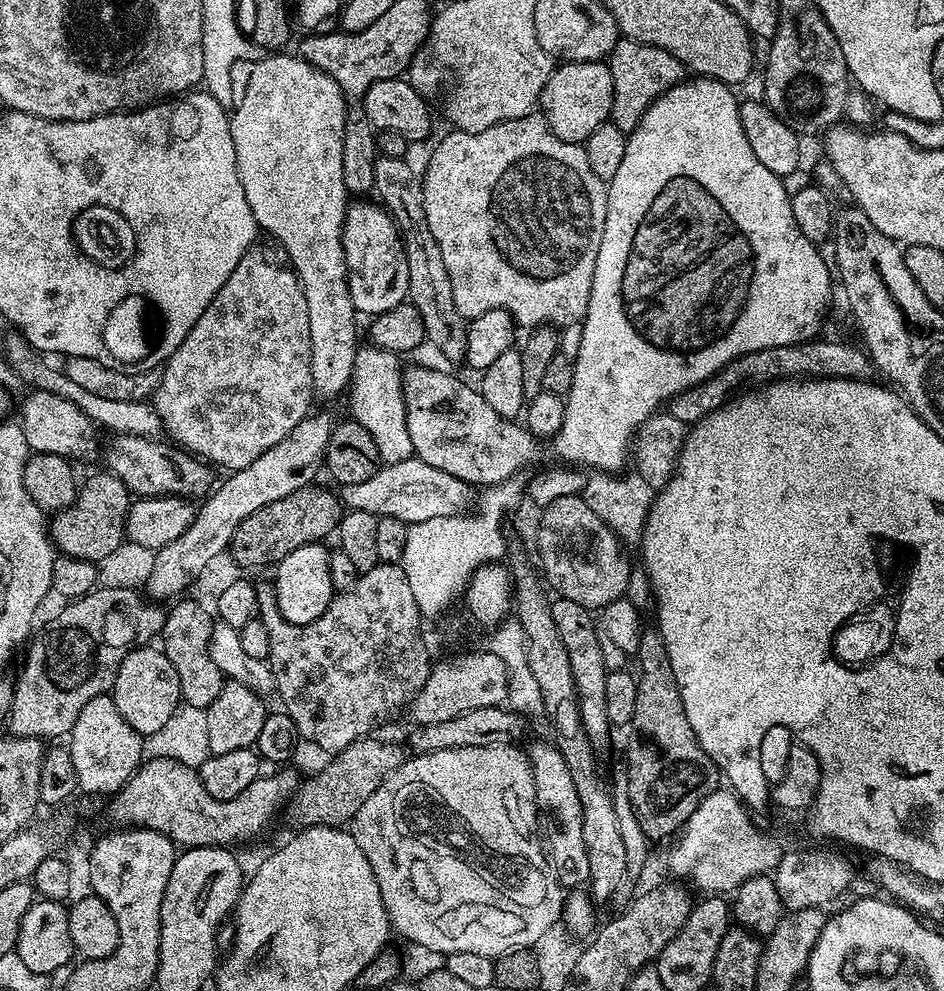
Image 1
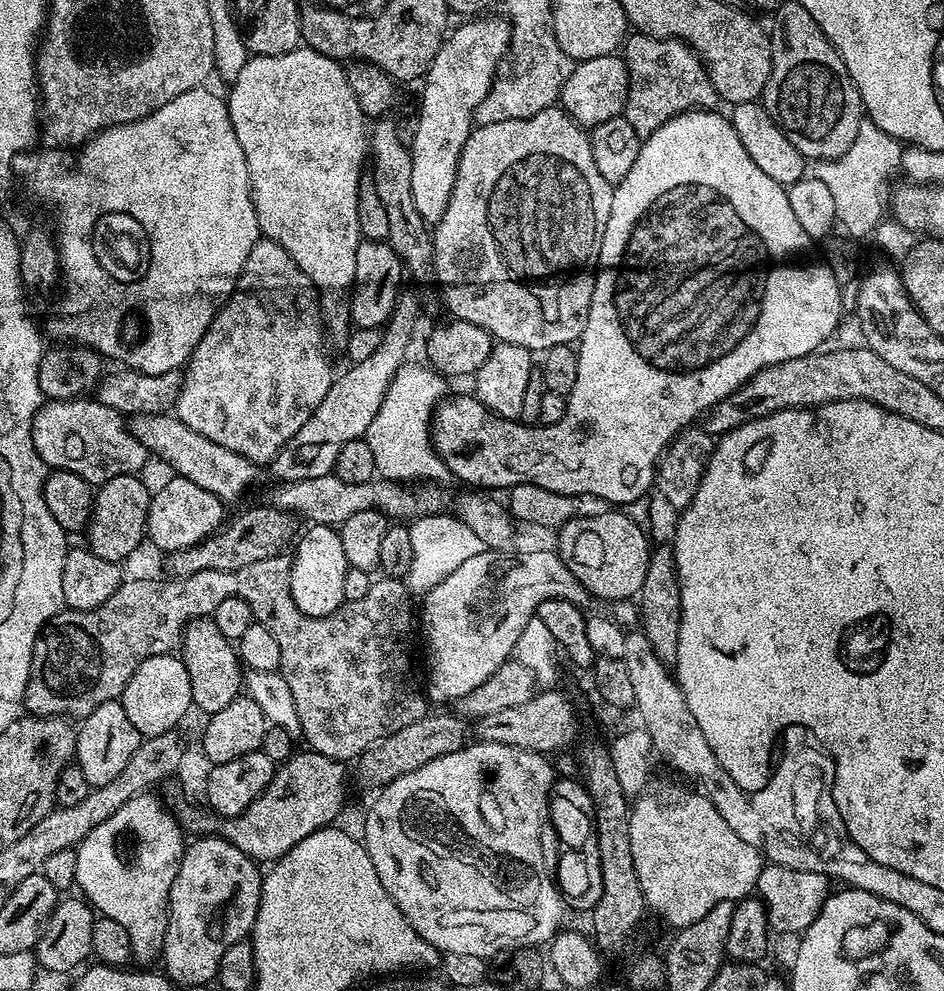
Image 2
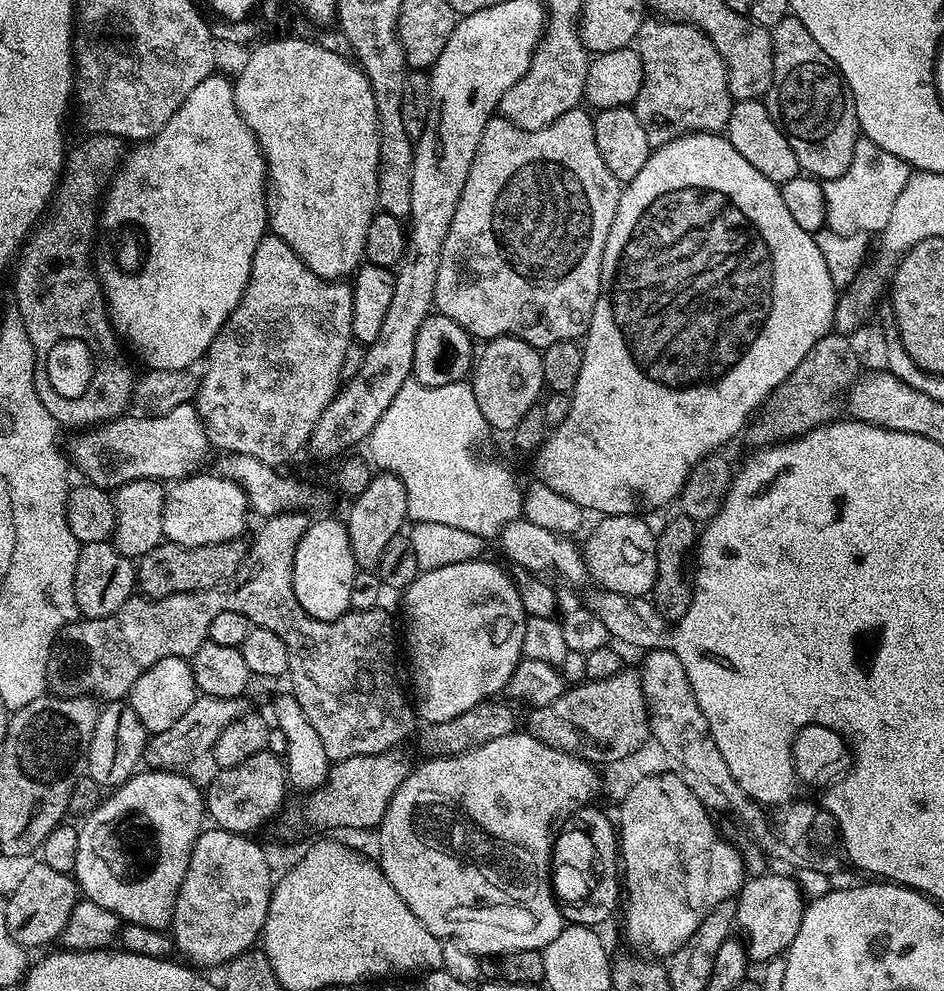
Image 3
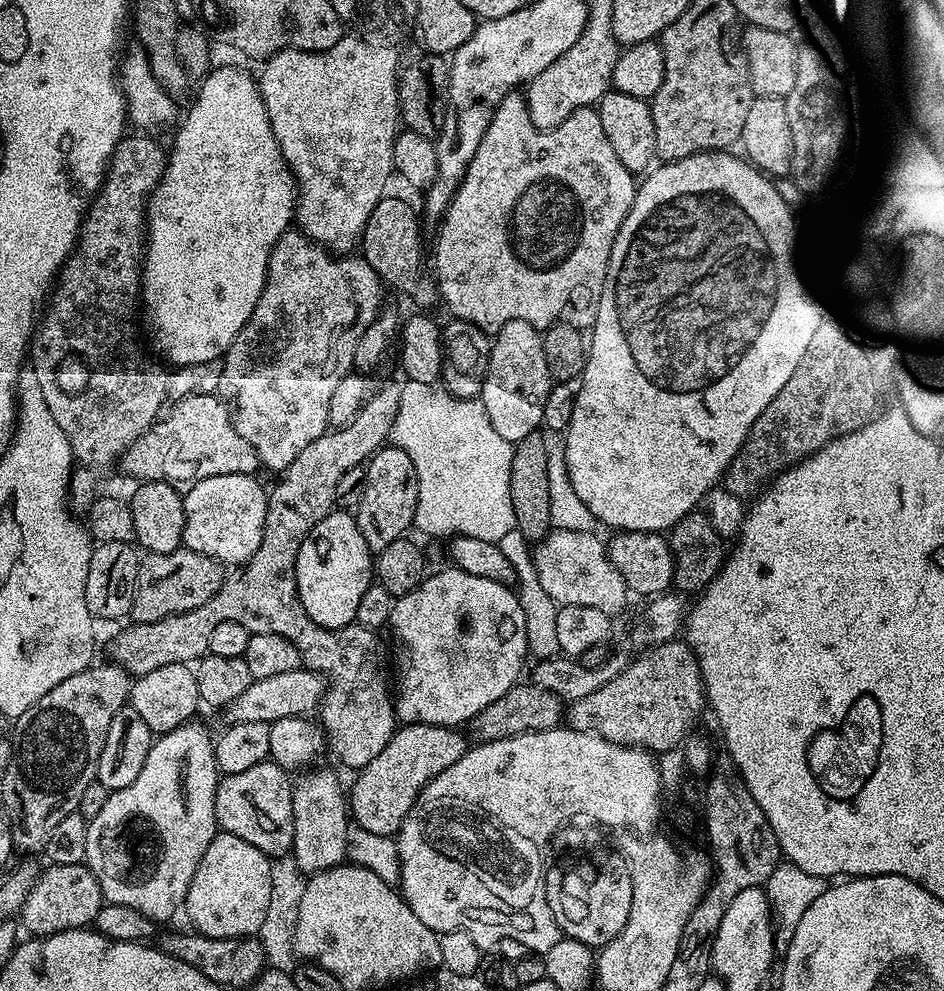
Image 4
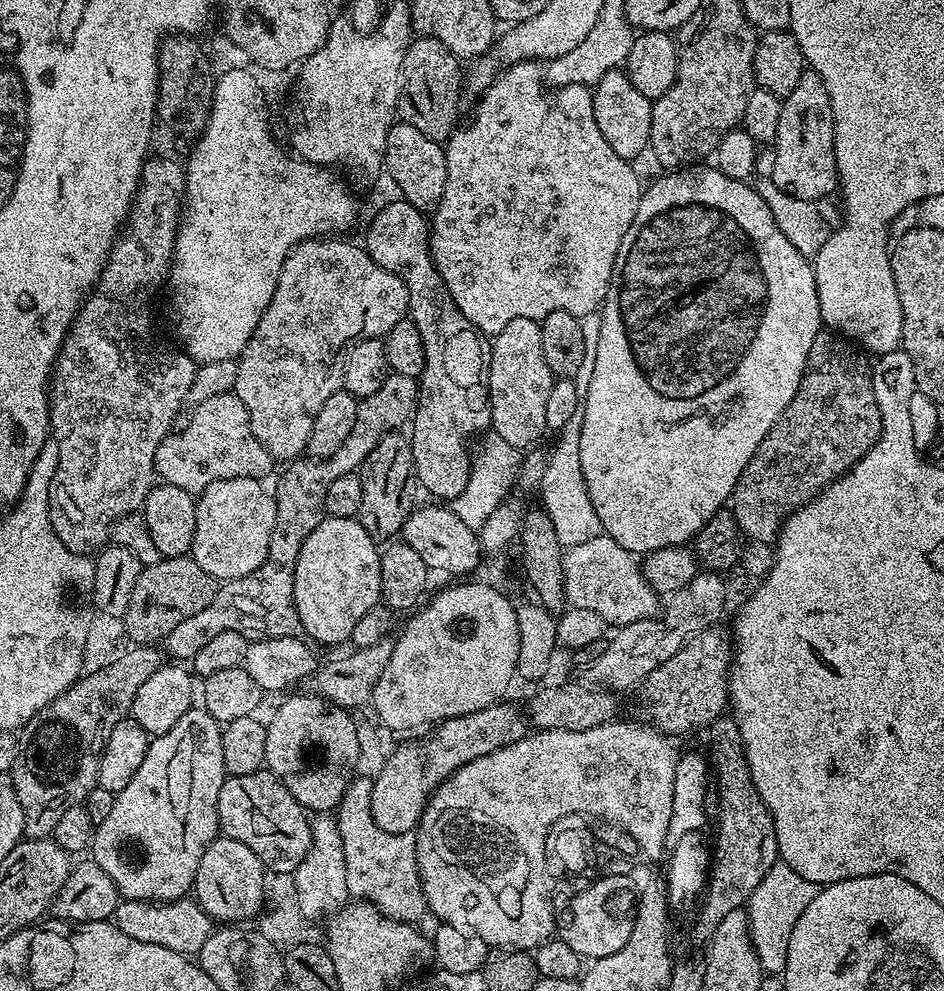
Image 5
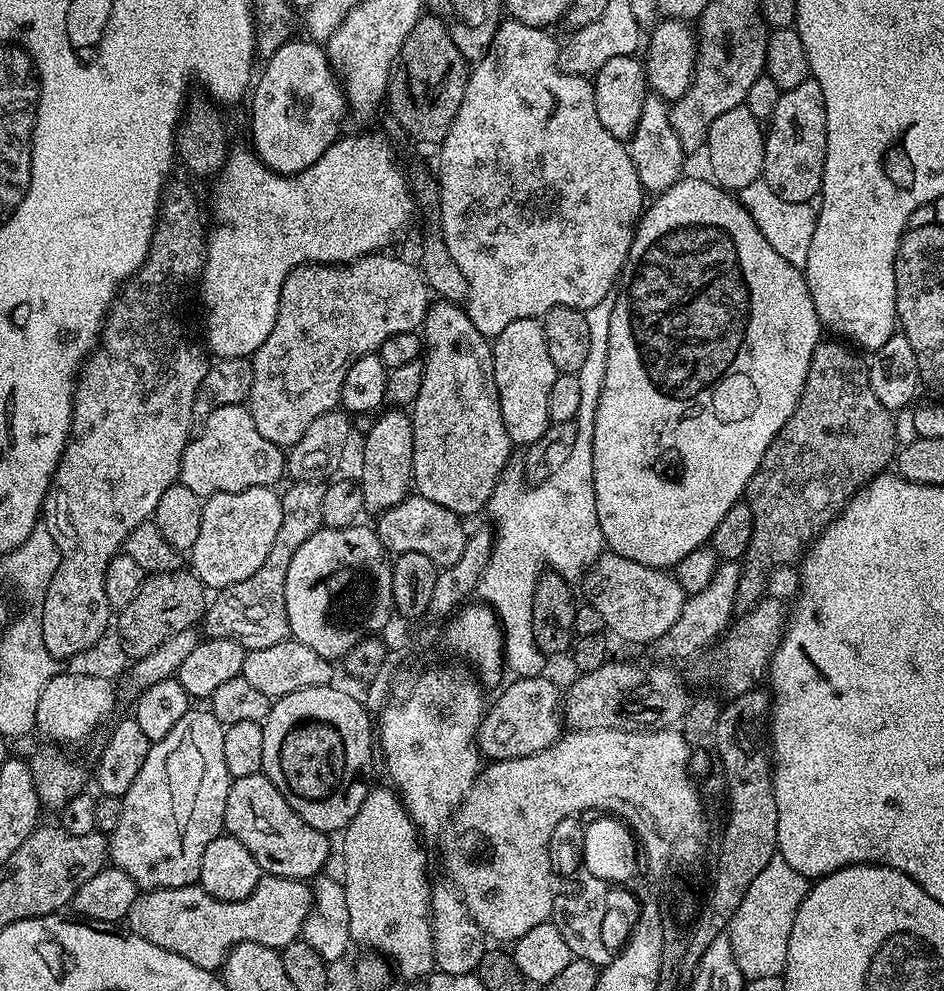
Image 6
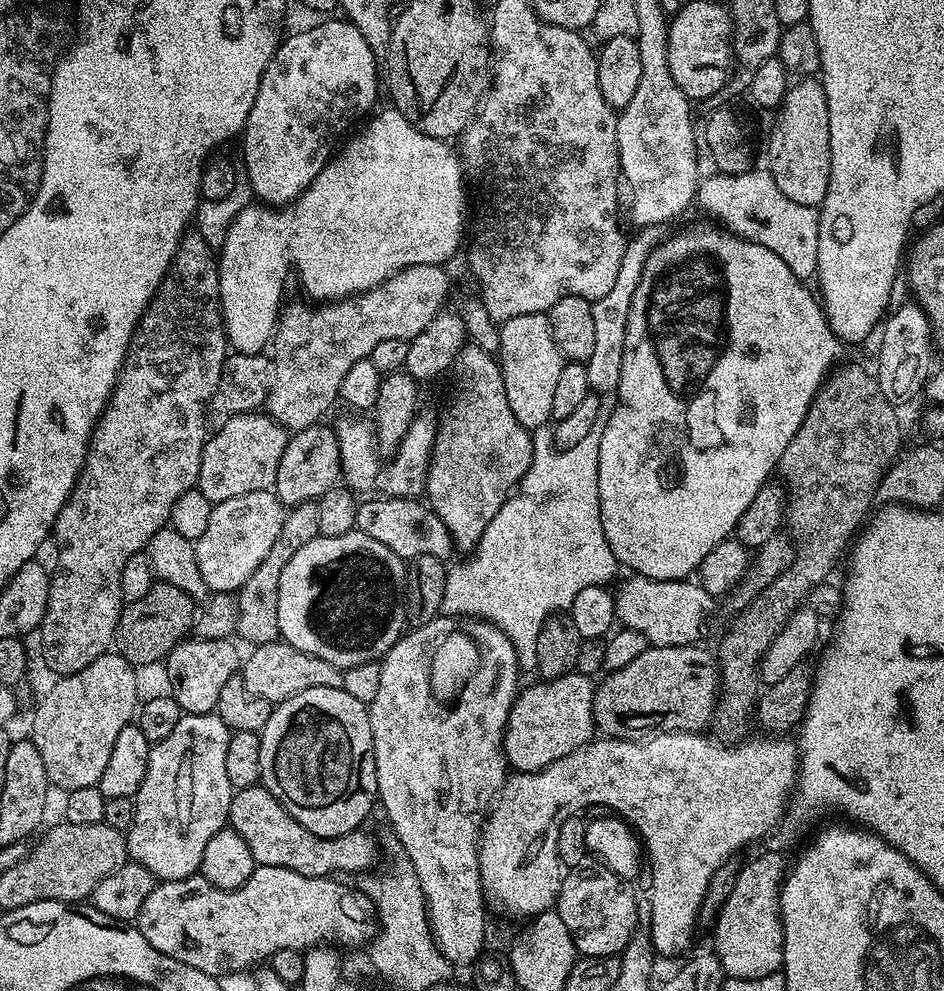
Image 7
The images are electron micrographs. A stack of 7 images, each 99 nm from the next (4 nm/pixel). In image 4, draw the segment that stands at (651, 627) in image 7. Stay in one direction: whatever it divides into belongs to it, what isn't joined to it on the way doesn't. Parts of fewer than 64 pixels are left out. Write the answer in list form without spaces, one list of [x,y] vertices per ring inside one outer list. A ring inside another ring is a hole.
[[[556,528],[535,545],[536,553],[530,560],[538,574],[538,582],[546,594],[558,606],[590,606],[602,610],[602,614],[613,618],[628,604],[630,593],[622,574],[608,557],[605,541],[596,537],[595,531],[575,532]]]

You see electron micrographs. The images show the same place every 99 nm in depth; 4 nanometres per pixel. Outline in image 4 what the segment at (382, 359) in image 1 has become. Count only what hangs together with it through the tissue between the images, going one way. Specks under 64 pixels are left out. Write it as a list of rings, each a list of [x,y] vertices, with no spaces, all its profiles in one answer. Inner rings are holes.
[[[405,379],[400,384],[398,414],[390,440],[410,458],[418,478],[415,531],[443,538],[482,538],[482,542],[504,542],[508,535],[513,535],[516,519],[510,502],[510,462],[514,462],[514,446],[490,426],[490,418],[479,398],[459,400],[443,386]]]

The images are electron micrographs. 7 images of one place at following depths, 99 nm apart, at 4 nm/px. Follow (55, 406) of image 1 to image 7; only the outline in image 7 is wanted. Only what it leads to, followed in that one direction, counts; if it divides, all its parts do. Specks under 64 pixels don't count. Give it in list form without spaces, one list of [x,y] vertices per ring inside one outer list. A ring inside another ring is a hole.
[[[263,411],[237,412],[216,433],[204,441],[202,466],[198,470],[196,487],[213,505],[241,494],[269,491],[275,485],[278,462],[288,445],[289,431]]]

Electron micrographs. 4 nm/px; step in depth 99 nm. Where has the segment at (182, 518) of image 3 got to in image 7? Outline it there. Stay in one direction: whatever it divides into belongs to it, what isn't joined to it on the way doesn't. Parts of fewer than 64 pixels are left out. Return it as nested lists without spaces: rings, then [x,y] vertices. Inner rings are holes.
[[[275,491],[241,494],[239,498],[226,498],[210,510],[210,523],[202,533],[202,538],[194,541],[198,570],[212,592],[239,593],[240,587],[262,566],[270,554],[270,546],[282,530],[286,508],[277,498]]]

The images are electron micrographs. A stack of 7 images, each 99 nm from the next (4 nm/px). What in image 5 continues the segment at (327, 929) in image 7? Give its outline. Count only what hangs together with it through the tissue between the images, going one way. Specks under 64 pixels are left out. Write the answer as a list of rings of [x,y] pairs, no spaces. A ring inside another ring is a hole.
[[[192,898],[163,902],[121,899],[116,908],[114,923],[118,930],[122,930],[122,934],[126,934],[126,938],[134,938],[137,942],[150,942],[154,946],[166,946],[166,950],[174,950],[189,958],[195,957],[202,950],[202,944],[214,931],[214,921]]]

